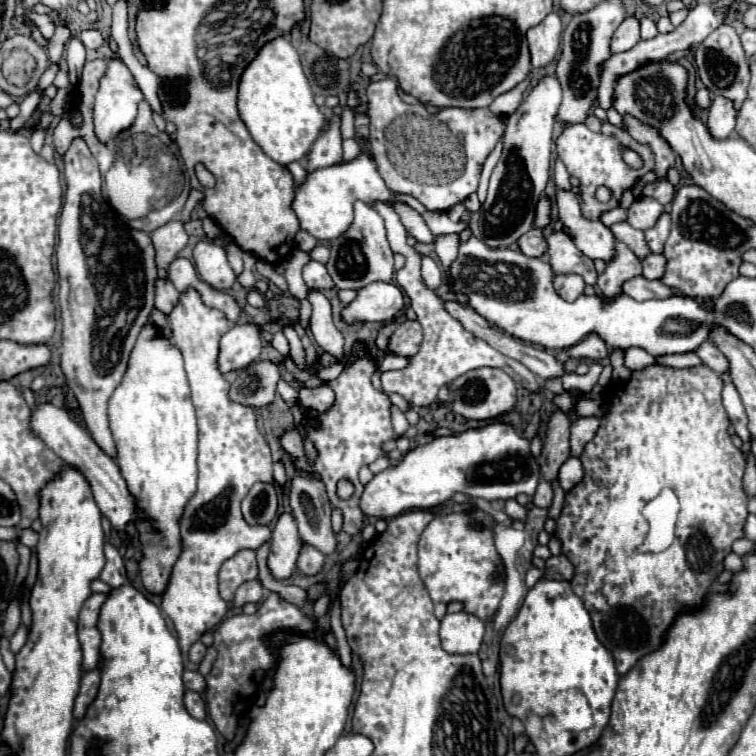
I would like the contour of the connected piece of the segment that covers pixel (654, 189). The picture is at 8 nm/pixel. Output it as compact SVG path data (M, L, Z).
M662 179L662 185L646 185L644 187L644 195L654 197L662 205L668 205L668 201L674 199L674 187L670 185L668 179Z

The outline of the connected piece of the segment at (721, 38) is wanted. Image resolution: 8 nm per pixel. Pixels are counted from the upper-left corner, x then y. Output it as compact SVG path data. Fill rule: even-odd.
M720 25L720 29L714 29L698 47L696 47L696 69L698 77L706 85L706 89L712 95L722 95L726 99L734 101L734 109L740 111L740 105L746 99L746 89L750 83L750 71L748 71L748 59L744 55L744 49L740 45L740 37L736 35L734 27Z

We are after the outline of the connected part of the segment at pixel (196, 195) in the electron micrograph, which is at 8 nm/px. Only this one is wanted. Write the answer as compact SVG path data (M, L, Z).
M192 189L189 195L189 198L183 208L182 215L180 215L180 219L182 219L182 221L189 221L191 218L191 213L193 209L198 204L200 204L203 199L204 199L203 192L196 189Z

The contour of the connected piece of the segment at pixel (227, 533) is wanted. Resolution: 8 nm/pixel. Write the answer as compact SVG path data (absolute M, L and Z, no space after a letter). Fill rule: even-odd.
M186 289L178 301L178 305L168 315L170 329L172 329L172 343L180 349L184 357L184 369L188 375L190 391L192 391L192 403L196 407L198 417L198 491L188 501L184 517L180 521L182 531L182 555L174 565L170 583L162 595L162 609L172 619L176 631L180 649L186 653L194 641L202 637L202 633L214 629L226 615L228 603L218 593L218 571L226 559L236 555L242 549L258 549L270 539L270 529L260 525L248 525L242 519L240 503L248 495L248 489L256 481L274 481L272 477L272 455L270 447L258 429L256 413L248 405L240 405L230 401L228 389L230 383L224 379L224 375L218 369L218 349L220 349L220 337L232 327L228 317L220 313L218 309L206 307L194 289Z

